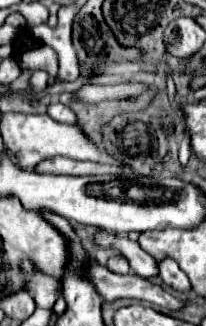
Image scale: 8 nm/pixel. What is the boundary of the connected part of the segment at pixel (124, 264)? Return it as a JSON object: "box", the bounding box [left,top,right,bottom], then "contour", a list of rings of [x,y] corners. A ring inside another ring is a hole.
{"box":[106,255,130,275],"contour":[[[114,255],[114,257],[110,257],[106,267],[108,267],[110,271],[114,271],[114,273],[120,273],[120,275],[126,275],[126,273],[130,273],[128,261],[126,261],[126,257],[122,257],[122,255]]]}

